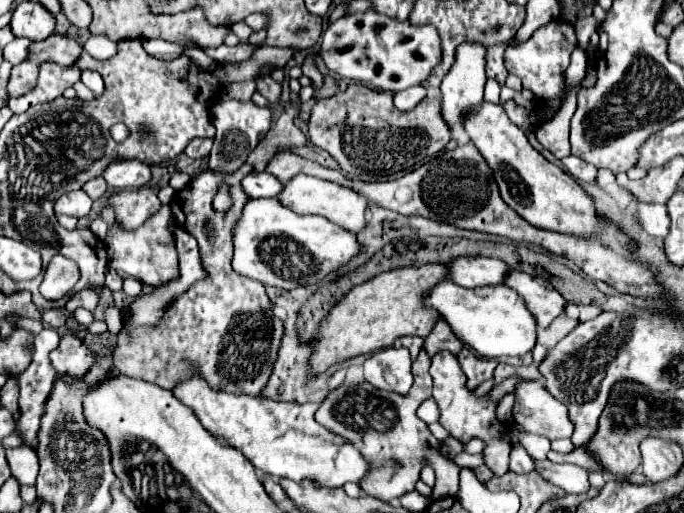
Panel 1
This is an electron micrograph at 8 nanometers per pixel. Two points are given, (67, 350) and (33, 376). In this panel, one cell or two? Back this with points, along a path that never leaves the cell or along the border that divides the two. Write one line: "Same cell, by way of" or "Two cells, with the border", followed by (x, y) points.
Two cells, with the border (58, 377), (57, 371), (50, 361), (49, 354), (51, 350), (58, 346), (62, 334)

